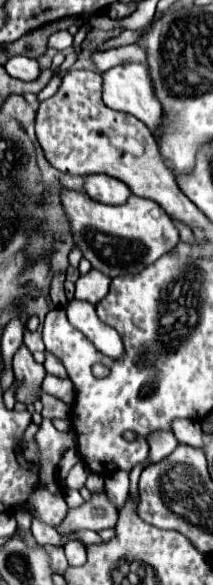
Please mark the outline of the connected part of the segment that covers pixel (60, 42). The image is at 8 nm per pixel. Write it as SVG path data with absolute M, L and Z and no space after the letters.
M61 30L61 32L55 32L51 38L49 38L49 48L53 50L65 50L73 44L73 36L67 32L67 30Z

